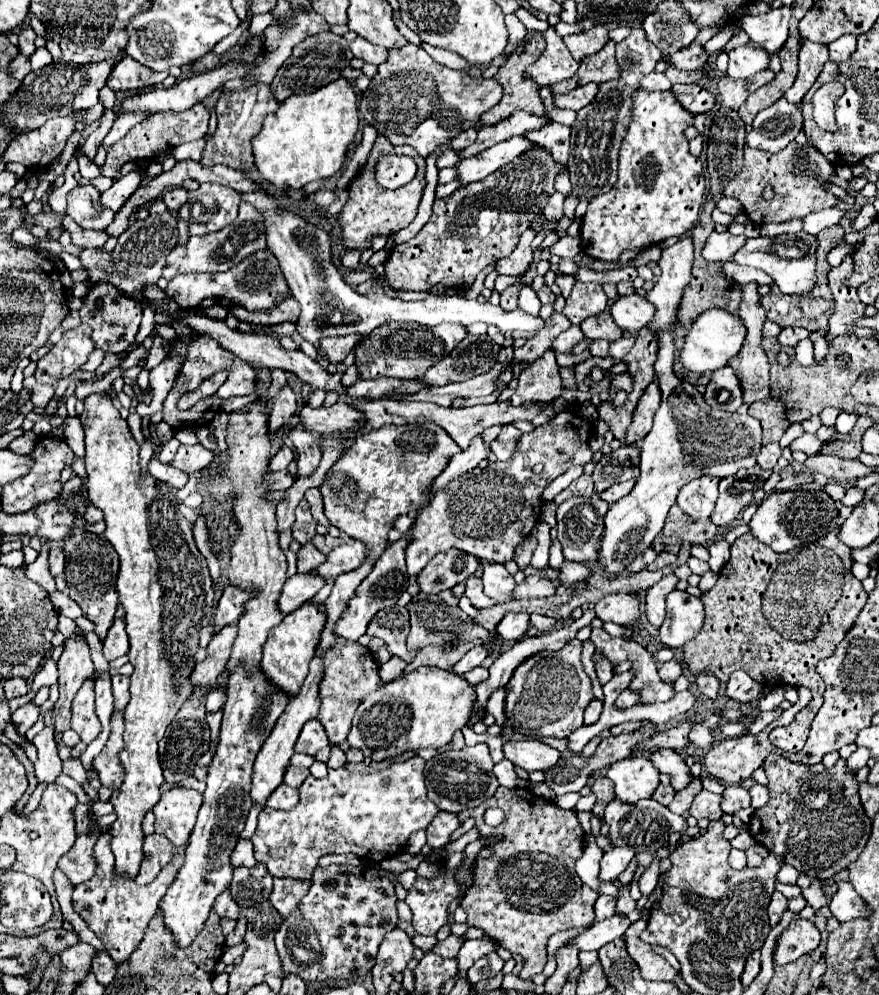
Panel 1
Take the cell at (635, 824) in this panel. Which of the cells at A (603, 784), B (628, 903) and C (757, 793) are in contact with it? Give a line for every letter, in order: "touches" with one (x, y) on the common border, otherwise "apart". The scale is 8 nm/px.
A: touches (606, 806)
B: apart
C: apart

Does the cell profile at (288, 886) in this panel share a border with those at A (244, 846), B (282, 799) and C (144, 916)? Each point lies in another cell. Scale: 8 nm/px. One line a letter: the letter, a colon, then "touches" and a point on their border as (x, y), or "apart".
A: apart
B: apart
C: apart

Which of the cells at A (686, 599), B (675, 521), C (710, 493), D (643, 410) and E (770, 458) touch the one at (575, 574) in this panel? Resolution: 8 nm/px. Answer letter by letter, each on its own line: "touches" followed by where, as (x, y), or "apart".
A: apart
B: touches (663, 525)
C: touches (693, 479)
D: touches (656, 411)
E: touches (758, 454)

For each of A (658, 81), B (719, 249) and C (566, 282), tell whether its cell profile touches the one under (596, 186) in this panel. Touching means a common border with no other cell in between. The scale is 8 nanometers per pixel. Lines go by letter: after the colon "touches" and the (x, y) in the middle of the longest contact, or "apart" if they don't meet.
A: touches (643, 77)
B: apart
C: apart

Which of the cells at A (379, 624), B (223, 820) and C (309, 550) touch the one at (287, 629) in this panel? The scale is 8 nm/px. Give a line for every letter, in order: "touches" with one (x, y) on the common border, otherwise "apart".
A: apart
B: touches (271, 684)
C: apart

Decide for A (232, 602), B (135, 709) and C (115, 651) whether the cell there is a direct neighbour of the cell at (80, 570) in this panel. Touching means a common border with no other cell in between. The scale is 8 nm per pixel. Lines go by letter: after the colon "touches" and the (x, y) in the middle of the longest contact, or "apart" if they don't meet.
A: apart
B: touches (118, 570)
C: touches (108, 628)

